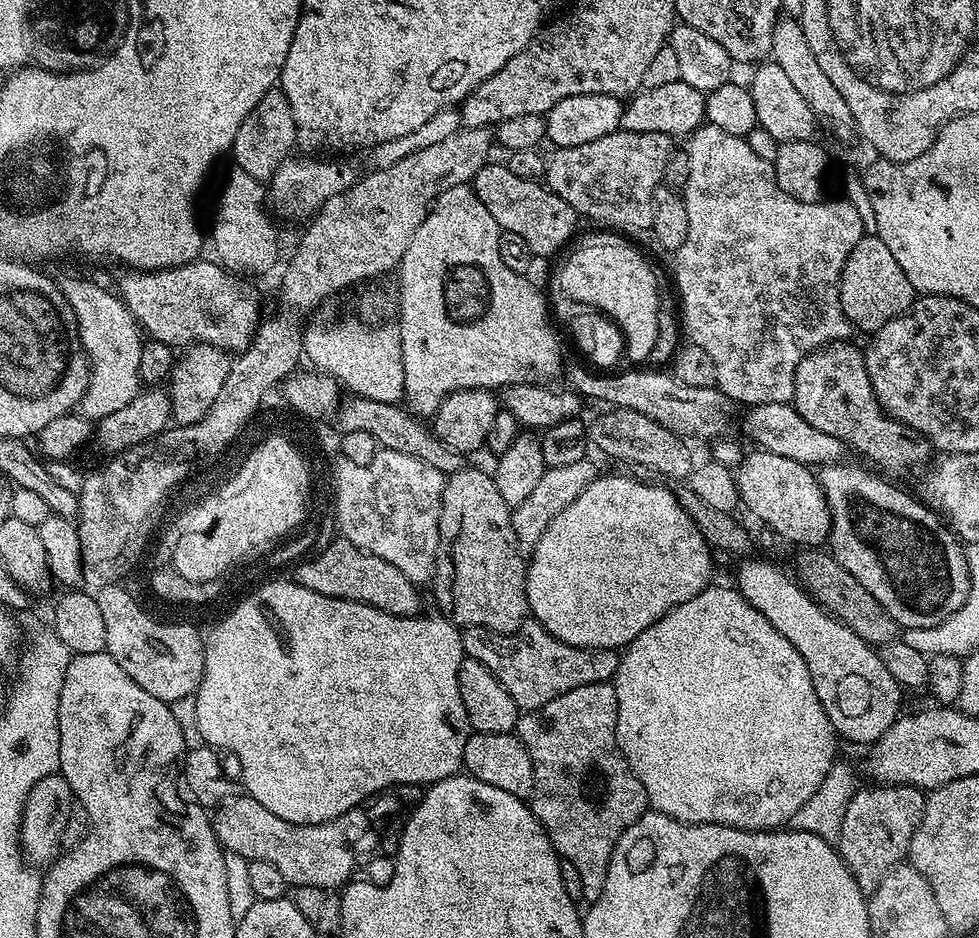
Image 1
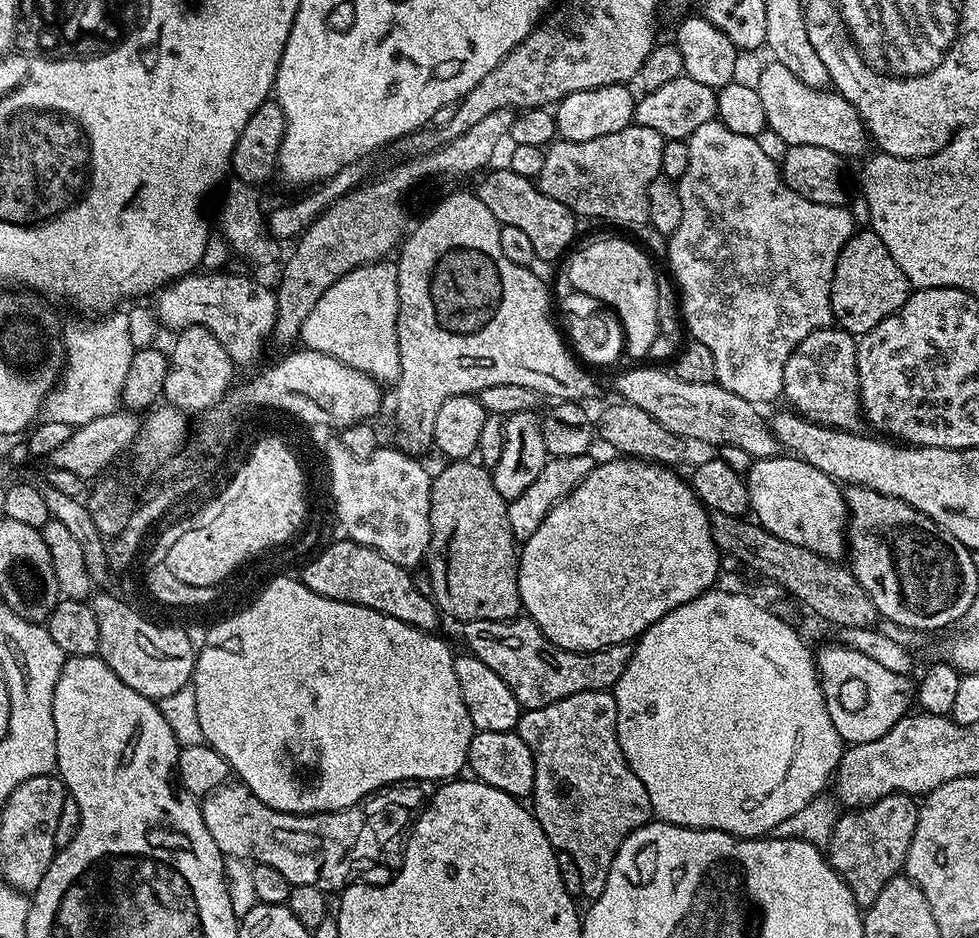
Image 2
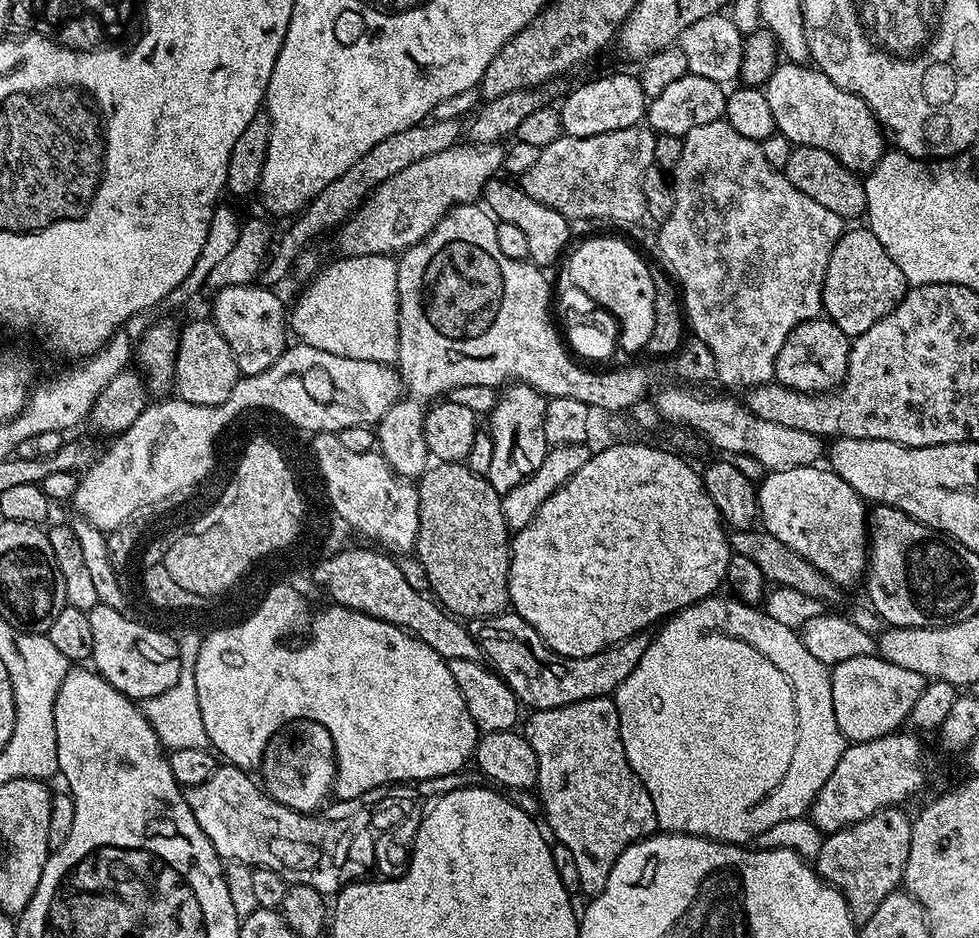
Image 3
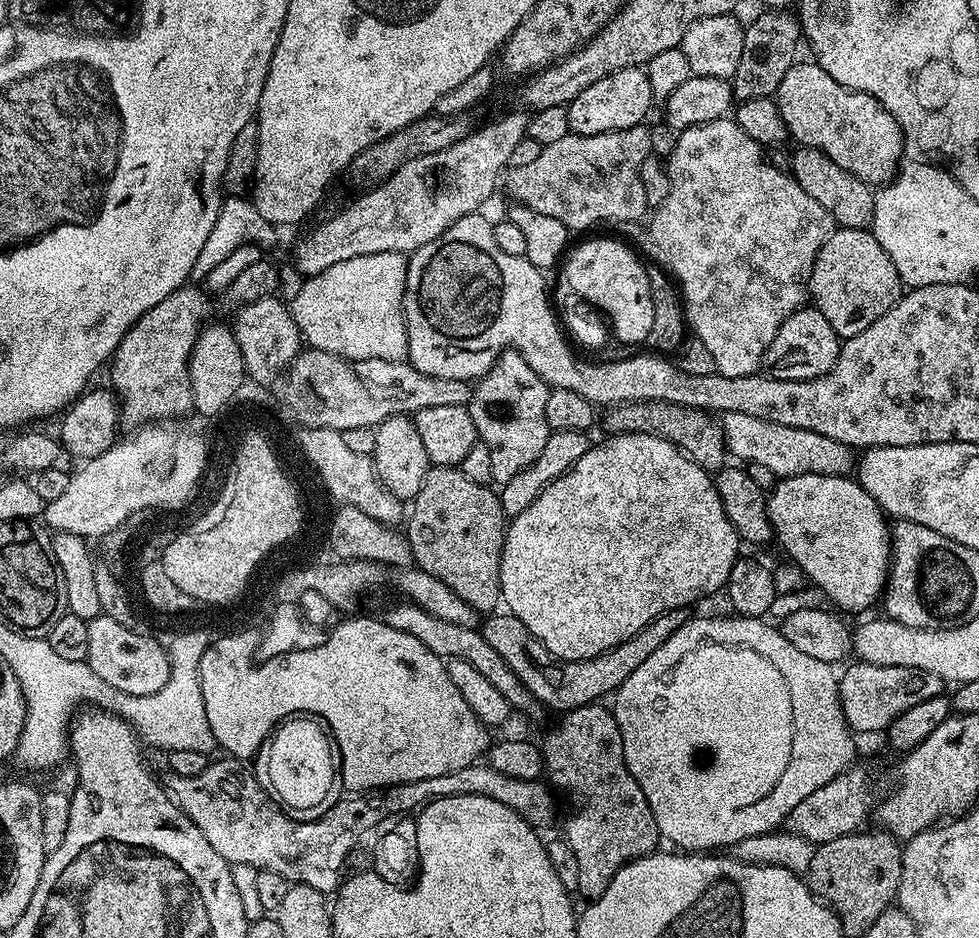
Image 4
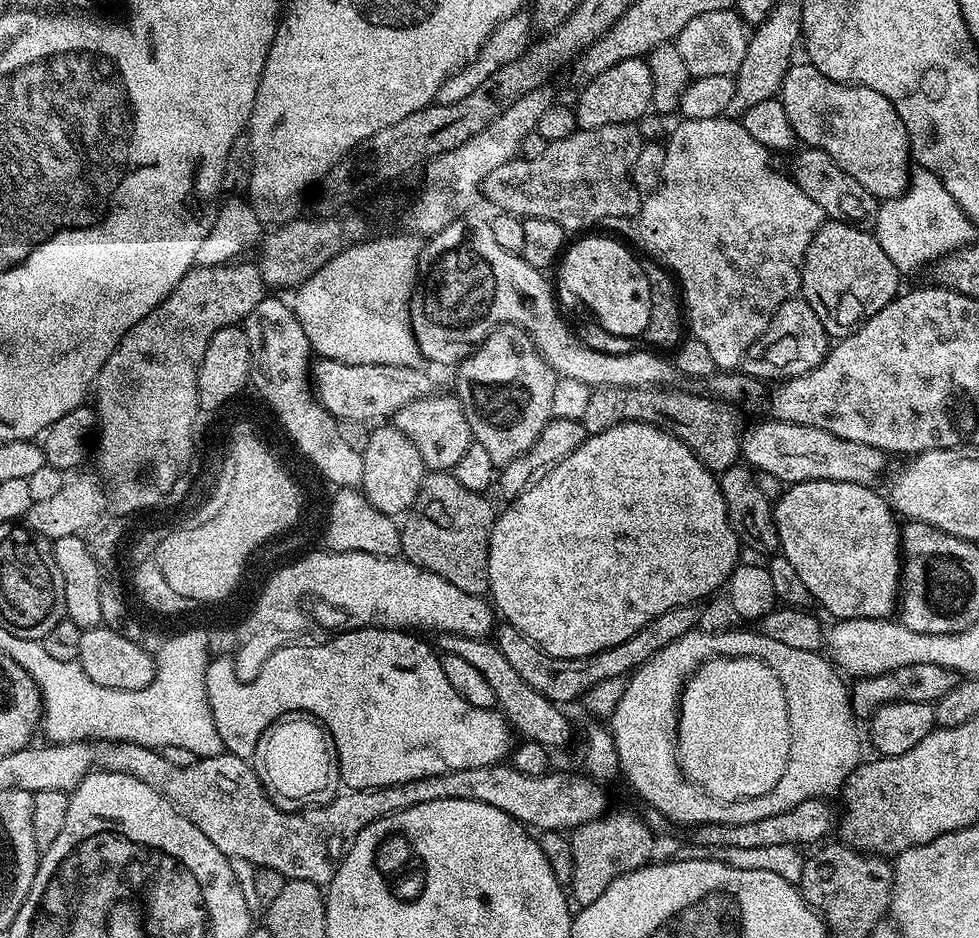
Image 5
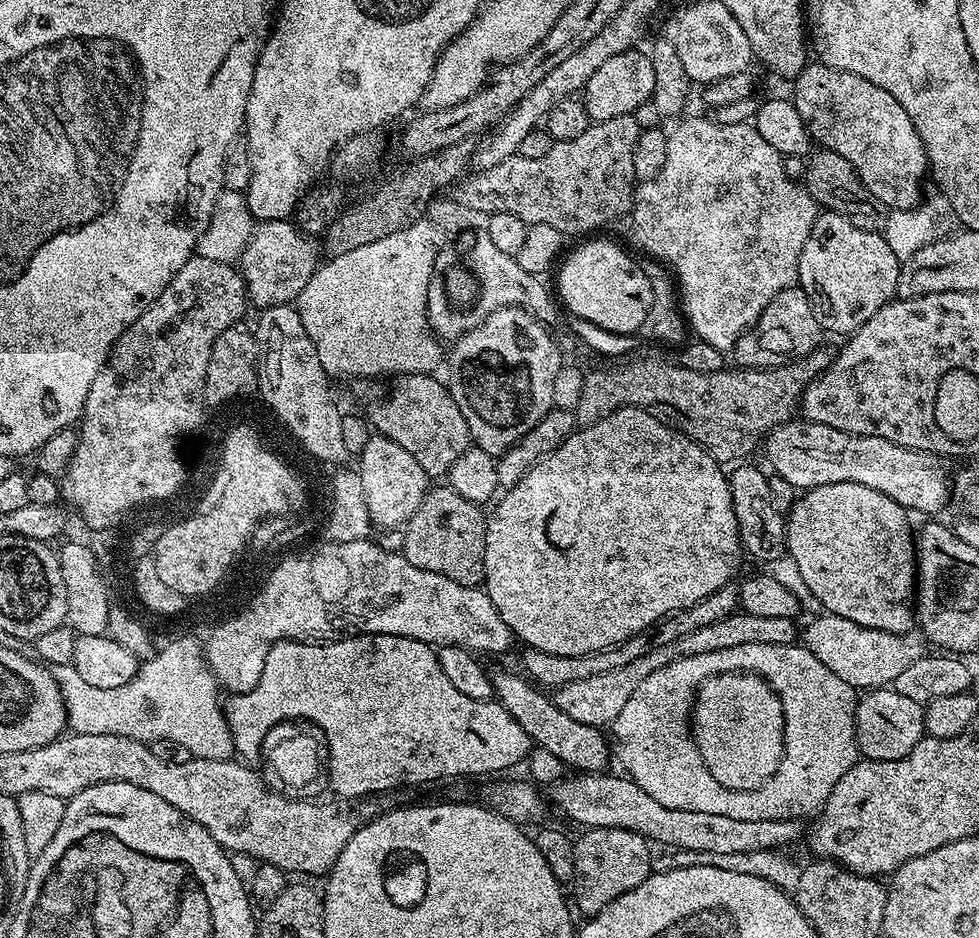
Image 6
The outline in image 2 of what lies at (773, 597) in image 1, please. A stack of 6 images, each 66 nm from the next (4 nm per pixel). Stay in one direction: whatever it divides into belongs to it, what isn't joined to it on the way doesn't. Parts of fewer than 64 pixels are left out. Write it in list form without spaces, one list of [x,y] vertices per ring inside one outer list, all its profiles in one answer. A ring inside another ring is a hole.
[[[835,647],[815,653],[816,670],[826,698],[826,710],[830,710],[830,722],[834,722],[834,730],[838,730],[849,745],[874,742],[874,738],[882,738],[890,726],[909,715],[911,708],[908,707],[914,704],[913,681],[911,684],[908,676],[886,670],[886,666],[874,662],[874,658],[866,658],[866,654],[858,654],[858,650]]]

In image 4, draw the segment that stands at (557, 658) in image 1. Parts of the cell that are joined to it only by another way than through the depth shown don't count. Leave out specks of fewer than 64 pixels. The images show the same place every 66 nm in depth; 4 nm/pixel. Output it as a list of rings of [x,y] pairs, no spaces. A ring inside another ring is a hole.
[[[688,608],[666,610],[666,614],[658,614],[658,618],[642,626],[642,630],[634,634],[634,638],[626,638],[626,642],[594,658],[558,660],[554,654],[550,654],[550,650],[546,650],[546,646],[542,646],[542,642],[538,642],[538,638],[534,638],[534,634],[530,634],[530,630],[526,630],[526,626],[522,626],[522,622],[518,622],[516,616],[496,615],[489,615],[485,619],[489,620],[482,624],[486,642],[490,642],[490,646],[494,646],[494,650],[498,650],[500,657],[506,661],[506,666],[510,666],[510,670],[518,674],[518,682],[522,682],[522,686],[530,690],[537,704],[545,709],[553,708],[556,714],[563,714],[587,704],[603,701],[605,699],[603,696],[607,692],[608,695],[615,693],[616,689],[622,686],[622,682],[630,678],[630,674],[636,667],[641,666],[642,662],[662,645],[662,642],[666,642],[690,619]]]

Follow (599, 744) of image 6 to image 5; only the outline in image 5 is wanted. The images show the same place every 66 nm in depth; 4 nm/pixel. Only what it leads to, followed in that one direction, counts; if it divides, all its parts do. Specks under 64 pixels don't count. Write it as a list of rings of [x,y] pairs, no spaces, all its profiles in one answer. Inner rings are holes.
[[[442,632],[435,637],[434,644],[443,654],[458,654],[458,658],[466,658],[466,662],[472,663],[485,676],[487,684],[494,689],[494,698],[499,711],[523,739],[538,742],[549,750],[564,748],[571,742],[572,724],[564,717],[565,709],[559,704],[552,703],[542,694],[538,694],[534,686],[522,682],[518,670],[514,670],[514,666],[506,662],[502,650],[498,650],[498,646],[491,639],[479,640]]]

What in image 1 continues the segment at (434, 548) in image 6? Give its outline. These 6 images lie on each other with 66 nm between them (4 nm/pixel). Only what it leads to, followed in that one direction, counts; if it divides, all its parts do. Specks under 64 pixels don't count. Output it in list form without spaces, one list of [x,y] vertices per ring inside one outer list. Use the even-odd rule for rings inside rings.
[[[465,466],[447,477],[442,490],[442,506],[438,518],[438,550],[436,575],[431,591],[436,591],[439,611],[461,629],[485,628],[491,632],[513,632],[529,619],[526,598],[526,556],[514,538],[512,508],[498,494],[498,486],[491,475],[480,468]]]

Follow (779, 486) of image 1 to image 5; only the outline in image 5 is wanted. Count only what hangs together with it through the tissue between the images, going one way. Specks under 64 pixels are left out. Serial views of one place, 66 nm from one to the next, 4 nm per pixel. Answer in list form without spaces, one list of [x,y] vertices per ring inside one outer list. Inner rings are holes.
[[[811,480],[810,482],[798,482],[787,485],[784,493],[774,502],[772,513],[778,526],[778,538],[780,539],[780,552],[790,558],[794,570],[798,570],[802,582],[806,582],[806,590],[810,590],[813,601],[821,604],[826,611],[836,620],[852,620],[856,616],[862,618],[878,618],[887,620],[897,611],[898,597],[900,595],[900,578],[902,575],[902,528],[898,521],[897,513],[891,503],[883,495],[876,493],[875,487],[867,484],[855,484],[854,482],[830,482],[829,480]]]

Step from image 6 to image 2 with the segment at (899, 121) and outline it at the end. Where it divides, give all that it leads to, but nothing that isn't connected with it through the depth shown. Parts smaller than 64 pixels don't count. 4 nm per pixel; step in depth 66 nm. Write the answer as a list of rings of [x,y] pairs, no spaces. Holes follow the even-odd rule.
[[[768,62],[760,77],[754,80],[754,86],[766,110],[767,128],[779,134],[789,146],[822,146],[826,150],[834,150],[834,154],[841,158],[863,157],[869,151],[870,137],[858,110],[854,110],[854,106],[850,106],[839,92],[806,86],[798,82],[786,66],[775,62]]]

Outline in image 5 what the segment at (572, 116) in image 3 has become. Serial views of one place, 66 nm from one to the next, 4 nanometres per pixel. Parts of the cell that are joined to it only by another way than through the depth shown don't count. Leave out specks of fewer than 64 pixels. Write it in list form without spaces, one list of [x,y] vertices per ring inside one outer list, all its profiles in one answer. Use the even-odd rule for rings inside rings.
[[[635,56],[602,70],[594,79],[583,85],[580,97],[574,101],[576,123],[580,128],[601,128],[611,124],[636,124],[652,108],[654,78],[650,78],[647,59]]]

